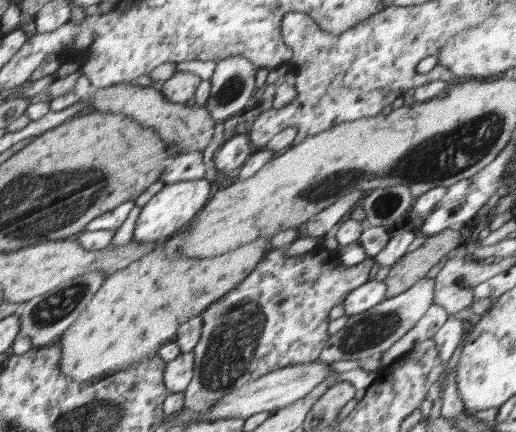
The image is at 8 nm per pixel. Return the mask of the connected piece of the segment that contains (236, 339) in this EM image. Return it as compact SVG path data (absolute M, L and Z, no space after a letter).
M323 245L300 256L286 256L280 248L270 249L256 270L250 272L244 282L230 292L230 296L224 296L202 314L202 338L193 350L193 376L183 392L183 406L190 408L194 414L204 412L216 406L230 391L244 387L269 372L318 359L329 338L330 310L343 304L352 292L369 283L374 262L373 257L366 257L354 266L346 265L335 251Z

